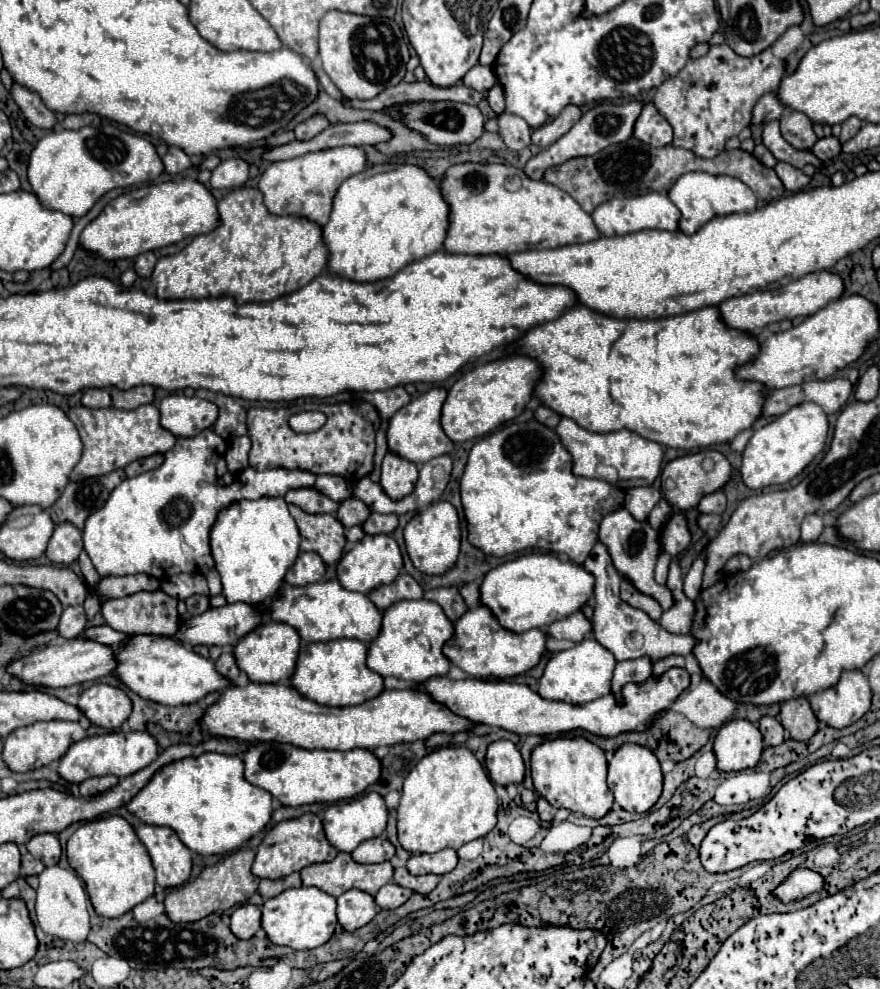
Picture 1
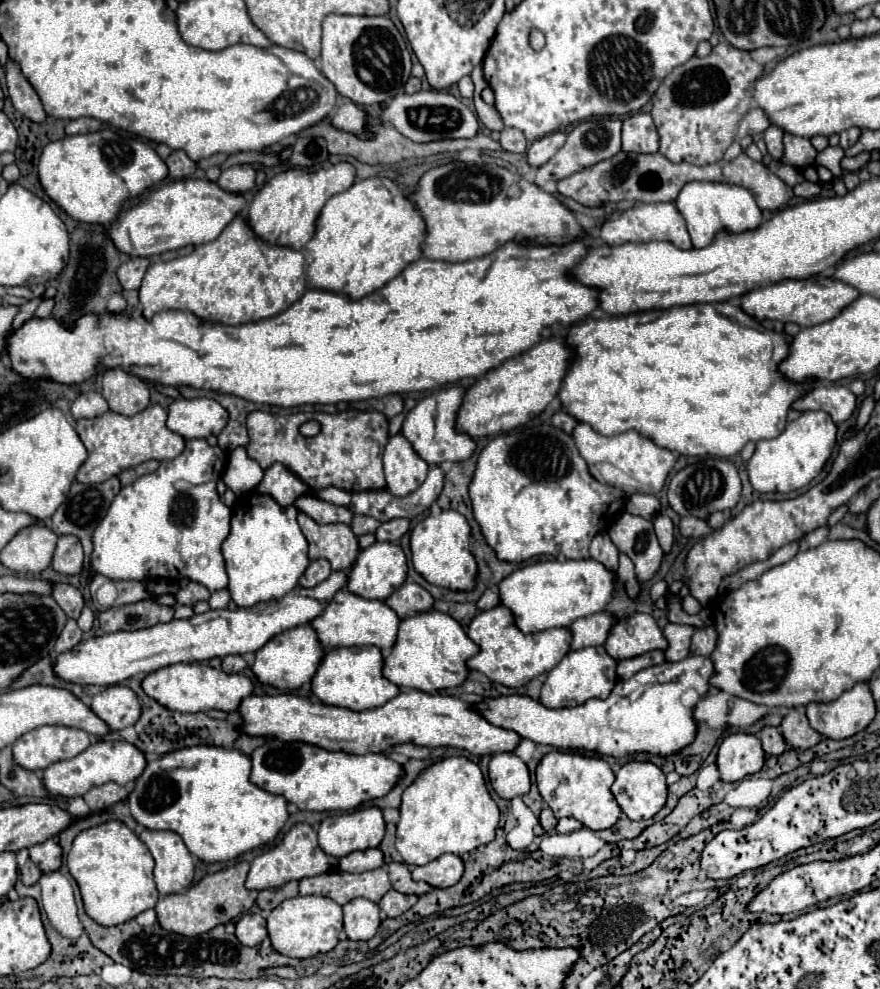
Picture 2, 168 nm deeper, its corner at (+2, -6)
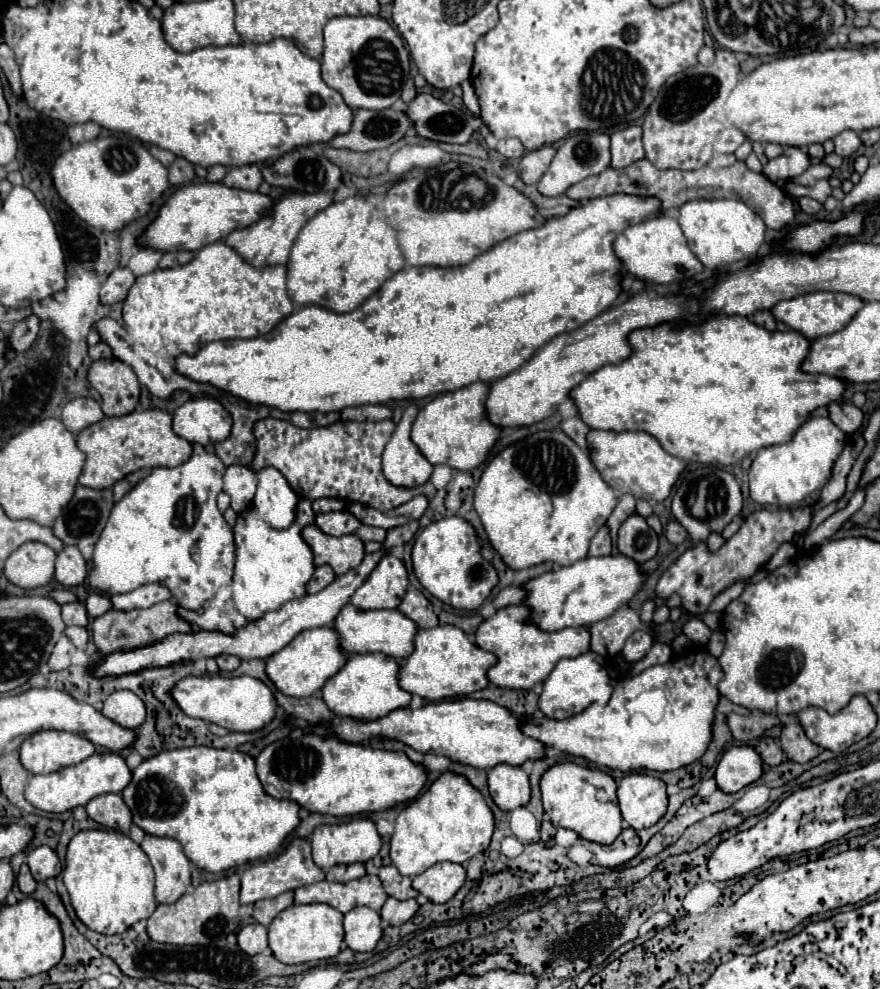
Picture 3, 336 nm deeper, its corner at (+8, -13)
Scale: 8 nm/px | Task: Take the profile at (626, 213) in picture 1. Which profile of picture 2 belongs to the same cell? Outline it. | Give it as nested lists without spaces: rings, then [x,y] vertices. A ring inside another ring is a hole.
[[[652,203],[652,205],[638,205],[634,209],[626,209],[622,213],[614,213],[604,219],[600,227],[600,237],[608,245],[622,245],[622,243],[646,243],[646,241],[668,241],[678,249],[692,249],[690,235],[686,231],[686,221],[676,209],[674,203]]]

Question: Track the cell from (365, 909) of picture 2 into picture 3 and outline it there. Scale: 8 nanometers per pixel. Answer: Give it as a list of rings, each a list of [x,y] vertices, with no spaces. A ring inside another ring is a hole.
[[[356,906],[344,914],[344,940],[354,952],[370,952],[382,936],[380,914],[366,906]]]

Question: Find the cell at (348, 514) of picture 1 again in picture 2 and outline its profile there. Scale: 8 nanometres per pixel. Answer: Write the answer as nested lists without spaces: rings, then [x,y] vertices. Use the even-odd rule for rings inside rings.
[[[356,515],[354,517],[354,521],[352,521],[352,531],[354,531],[354,535],[366,535],[366,533],[374,533],[374,529],[378,529],[378,521],[376,519],[372,519],[372,517],[364,517],[364,515]]]

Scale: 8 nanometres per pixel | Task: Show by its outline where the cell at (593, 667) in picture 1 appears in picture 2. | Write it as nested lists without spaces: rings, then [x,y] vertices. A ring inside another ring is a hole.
[[[586,647],[570,651],[550,673],[542,685],[540,703],[544,707],[576,707],[588,699],[606,699],[616,685],[616,661],[604,647]]]

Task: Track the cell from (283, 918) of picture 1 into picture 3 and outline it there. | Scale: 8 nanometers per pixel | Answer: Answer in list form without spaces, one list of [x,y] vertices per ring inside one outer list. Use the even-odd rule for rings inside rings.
[[[328,904],[290,906],[284,912],[280,912],[268,926],[270,950],[284,964],[302,964],[310,960],[332,958],[340,952],[342,938],[344,938],[342,914]]]

